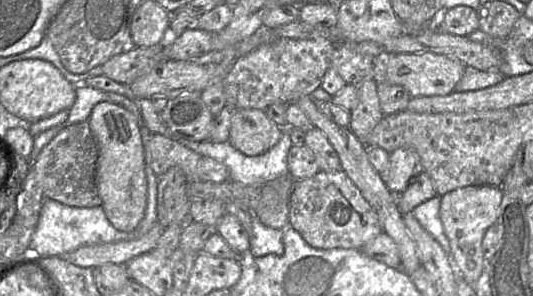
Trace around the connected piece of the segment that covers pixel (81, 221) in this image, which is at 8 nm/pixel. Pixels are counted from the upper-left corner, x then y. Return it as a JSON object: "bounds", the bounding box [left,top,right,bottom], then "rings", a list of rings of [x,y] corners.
{"bounds":[30,170,158,257],"rings":[[[146,170],[146,174],[148,178],[148,201],[147,201],[145,216],[143,220],[140,222],[140,224],[133,231],[122,232],[117,228],[115,228],[108,220],[102,206],[94,206],[94,207],[68,206],[56,200],[49,199],[45,201],[45,203],[41,208],[39,221],[30,243],[30,252],[35,252],[40,257],[64,256],[67,253],[74,251],[81,246],[98,244],[98,243],[110,243],[117,241],[134,240],[146,234],[158,222],[158,213],[157,213],[158,179],[154,177],[155,182],[151,182],[147,170]]]}

